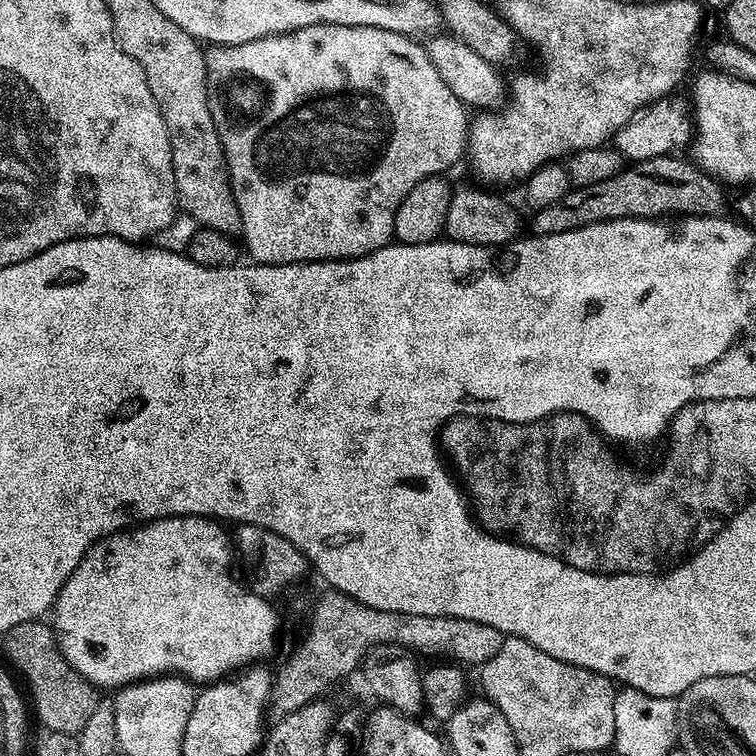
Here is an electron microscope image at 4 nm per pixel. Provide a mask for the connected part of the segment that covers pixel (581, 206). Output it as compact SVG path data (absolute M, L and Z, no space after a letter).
M679 155L659 156L629 163L614 178L597 182L595 186L569 187L558 202L531 213L533 236L562 234L582 226L600 224L604 220L634 220L637 218L664 218L667 212L677 217L719 216L725 210L721 181L708 175L691 159L679 160Z

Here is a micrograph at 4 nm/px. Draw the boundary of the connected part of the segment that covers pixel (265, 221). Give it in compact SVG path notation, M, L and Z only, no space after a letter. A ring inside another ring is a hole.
M319 24L318 26L306 26L302 30L283 32L280 36L267 36L254 42L231 46L212 46L207 49L204 61L206 62L206 78L208 79L210 114L214 114L214 126L218 126L218 136L222 138L230 182L234 190L234 202L238 202L238 214L242 218L239 235L242 237L242 244L247 255L249 252L252 255L249 257L255 263L302 264L310 260L353 260L355 256L365 256L374 250L384 248L387 244L393 243L394 214L398 214L398 206L402 206L402 198L406 198L406 194L410 194L410 190L414 190L414 186L418 186L418 182L422 182L427 176L447 173L447 168L454 167L463 156L465 159L470 127L469 109L454 94L454 90L450 90L450 86L446 86L446 82L442 82L442 74L438 74L438 70L434 70L434 62L429 49L425 45L423 48L420 44L423 43L417 42L413 37L394 34L390 30L378 30L374 26ZM318 74L328 74L328 80L332 76L332 86L338 86L338 88L360 86L360 88L380 92L380 94L370 94L370 104L374 104L374 108L384 106L380 110L386 110L380 114L376 112L376 116L380 116L380 118L372 118L372 120L380 120L380 122L372 124L376 128L368 128L368 130L360 128L362 130L360 134L358 134L358 128L344 130L344 134L340 134L338 128L336 128L336 134L334 134L334 130L332 130L332 134L328 134L324 128L320 132L314 132L312 138L298 138L300 142L294 144L292 148L282 148L280 144L284 140L276 142L278 146L270 146L270 138L268 136L264 138L262 132L266 130L268 124L272 124L272 120L276 120L276 114L284 114L294 102L298 102L308 92L316 90L316 84L320 80Z

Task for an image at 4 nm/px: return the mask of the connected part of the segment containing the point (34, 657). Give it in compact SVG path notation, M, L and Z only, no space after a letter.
M43 619L31 620L11 628L3 637L4 652L12 659L11 667L21 677L24 675L32 687L30 704L34 709L35 719L37 716L48 732L78 734L82 726L86 726L90 714L94 714L94 710L100 705L101 697L96 685L91 684L66 660L53 625L44 623L48 622Z

